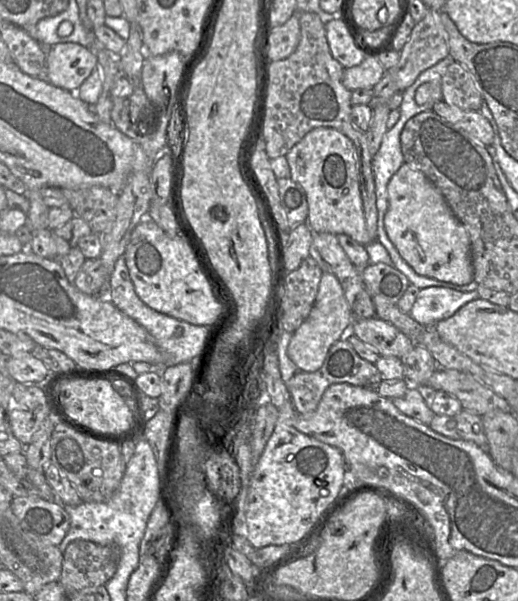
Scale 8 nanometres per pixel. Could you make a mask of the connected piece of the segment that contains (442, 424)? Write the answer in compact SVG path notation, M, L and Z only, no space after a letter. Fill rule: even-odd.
M462 409L453 416L434 415L429 427L448 438L472 441L487 451L487 437L482 416Z

